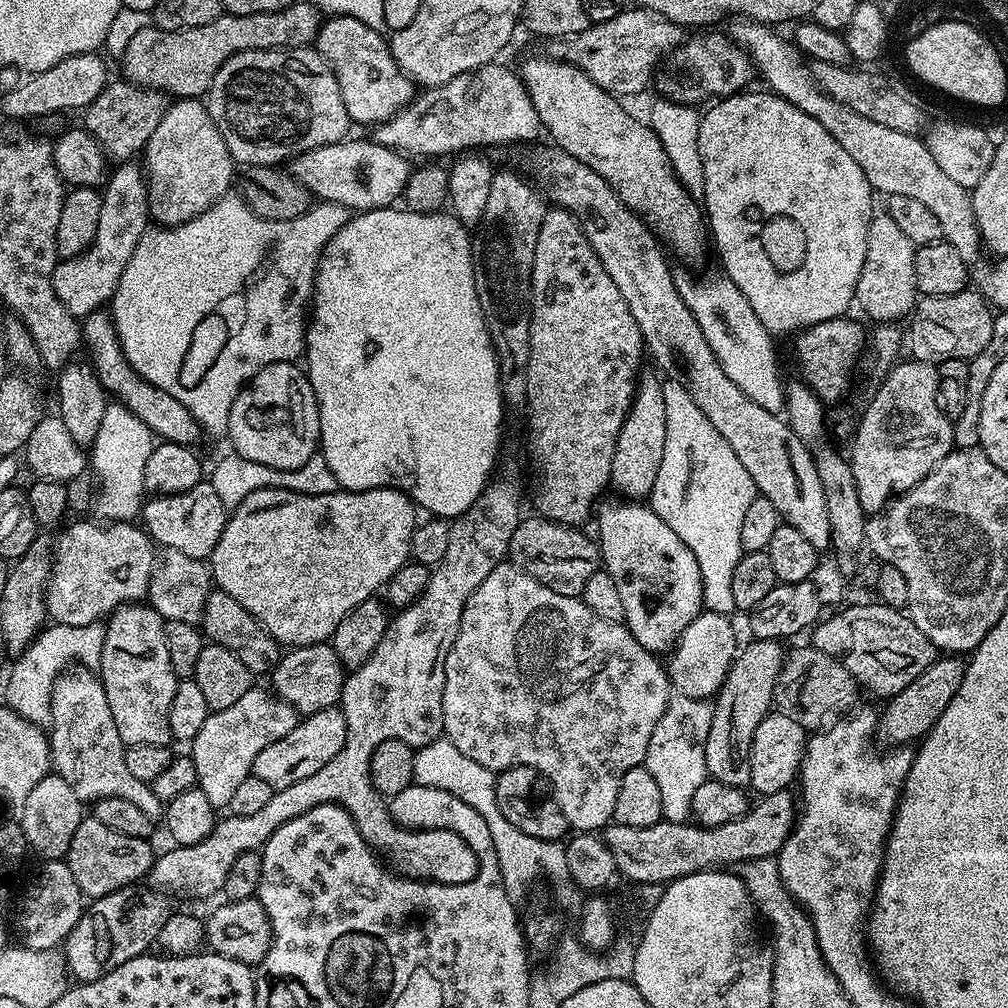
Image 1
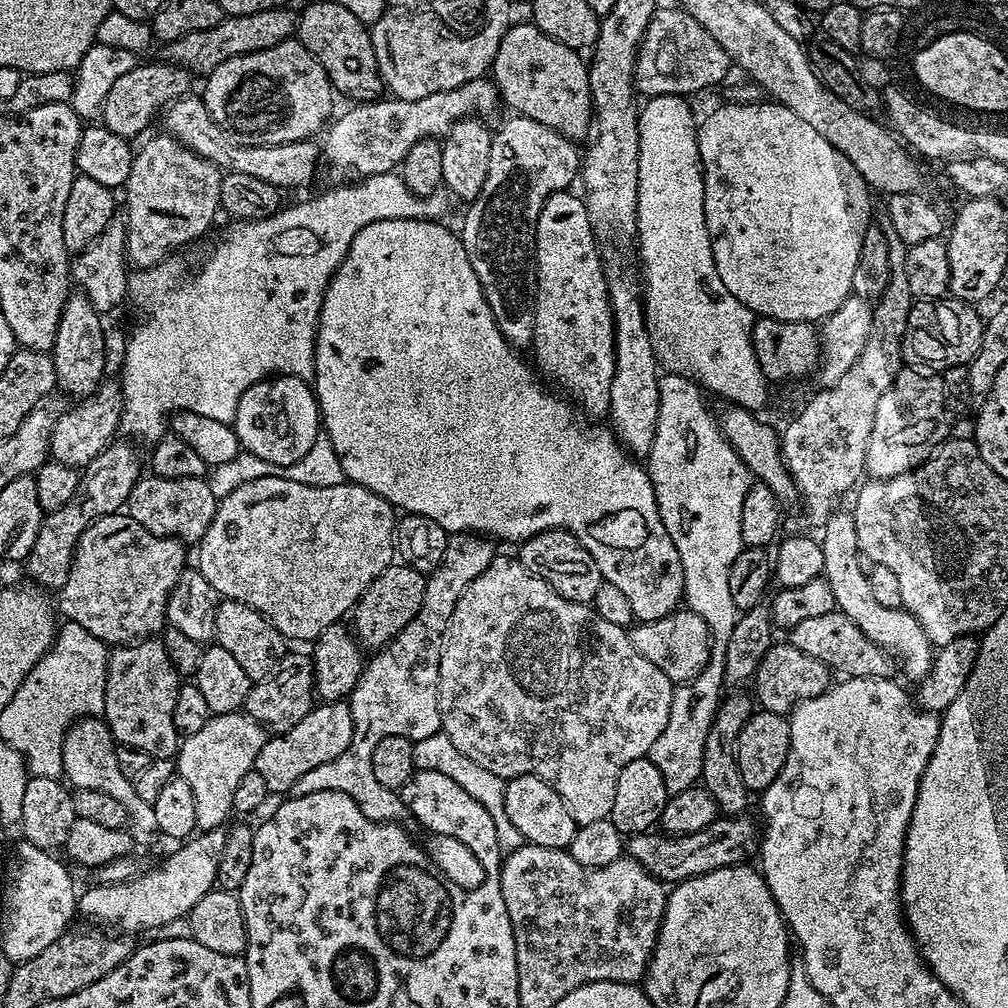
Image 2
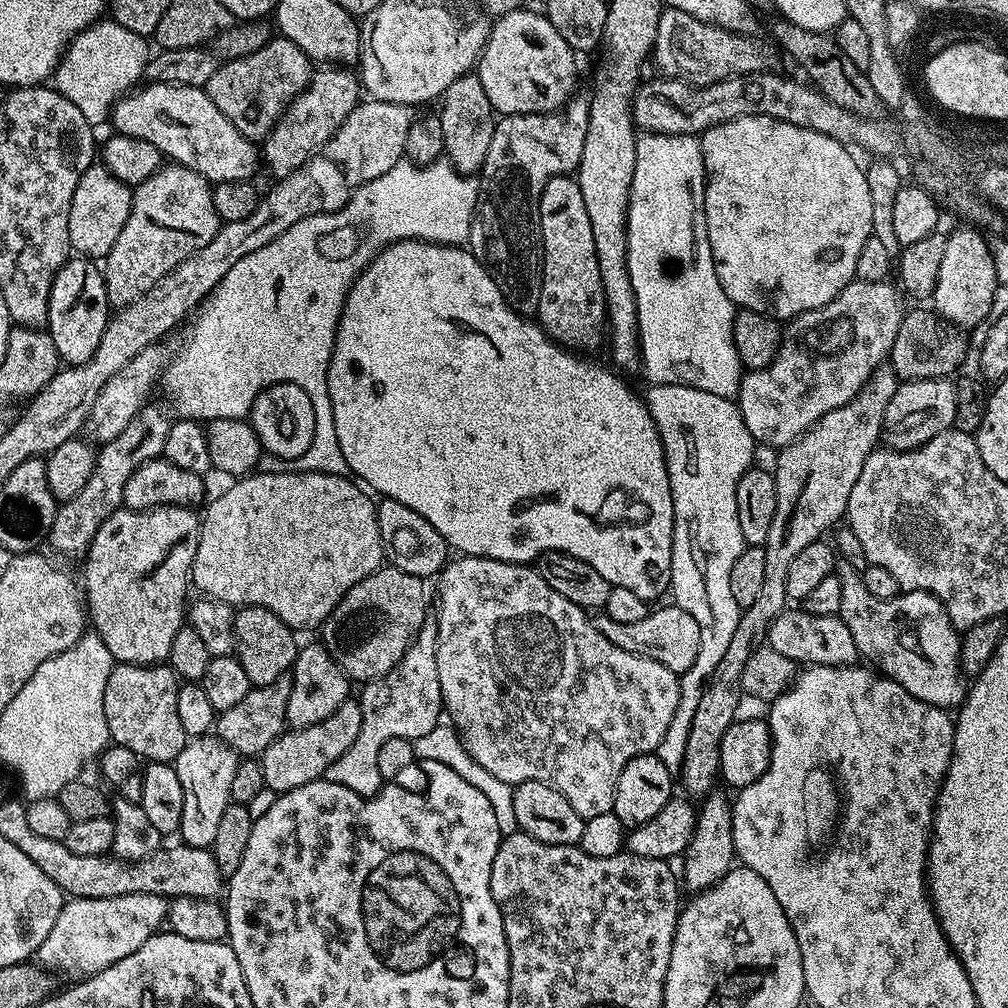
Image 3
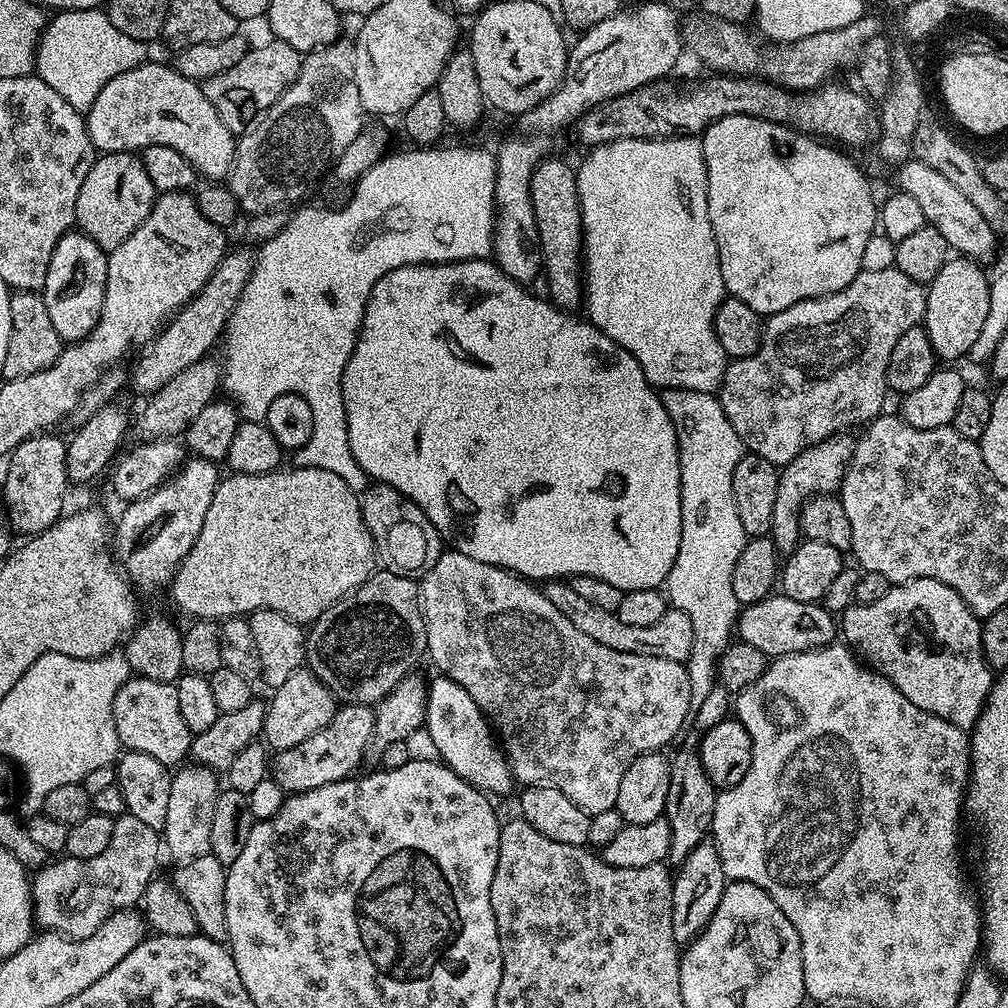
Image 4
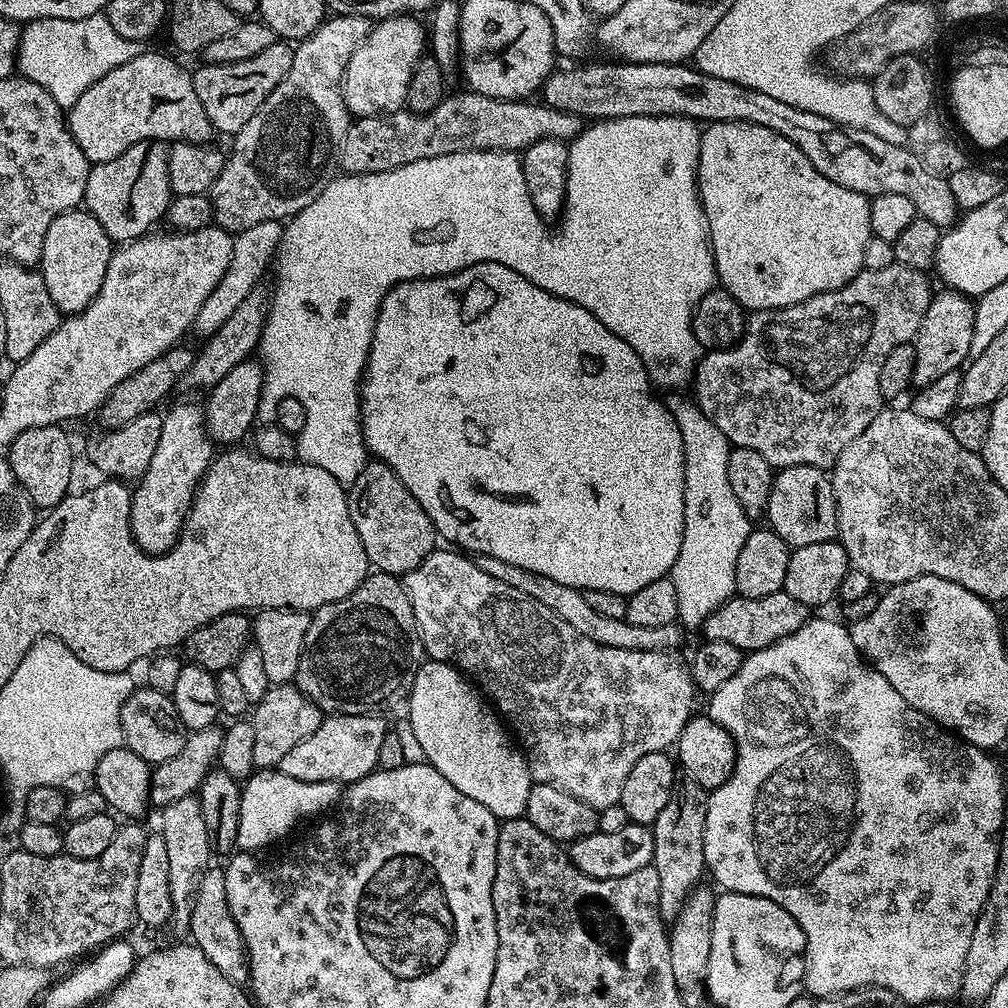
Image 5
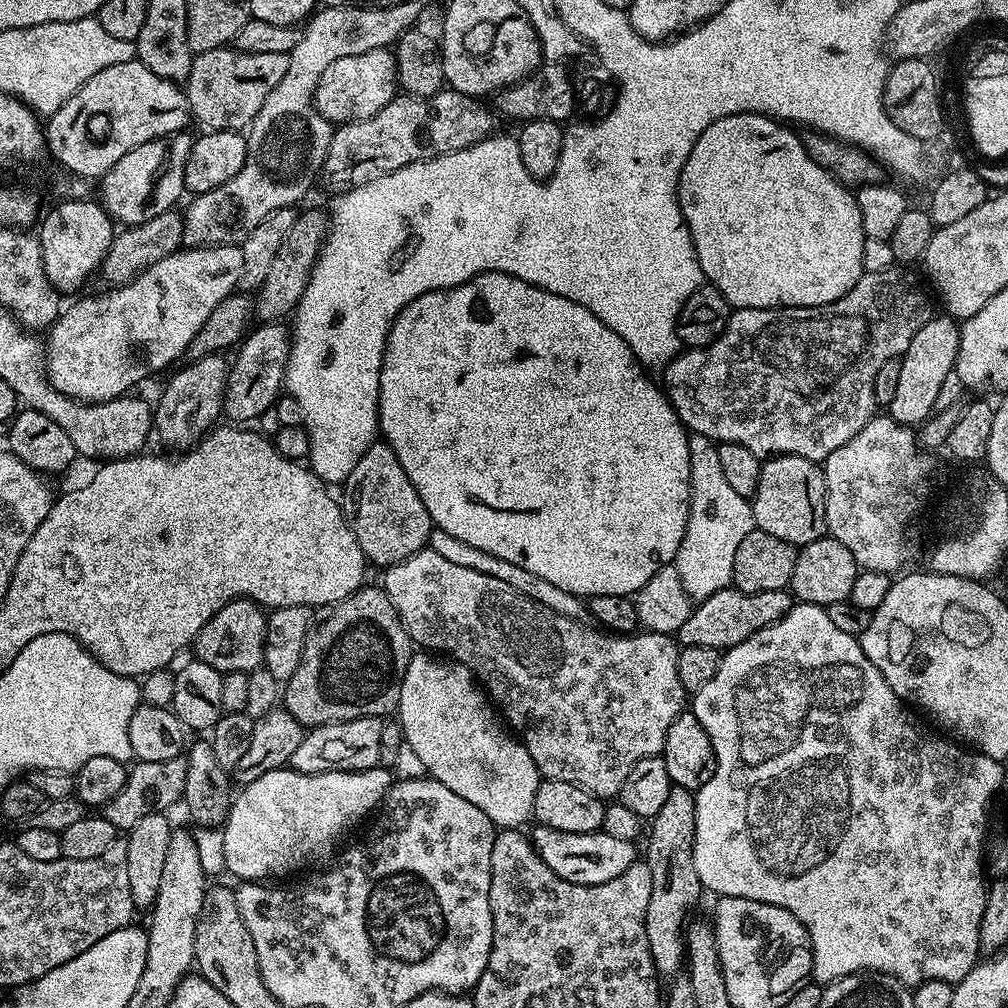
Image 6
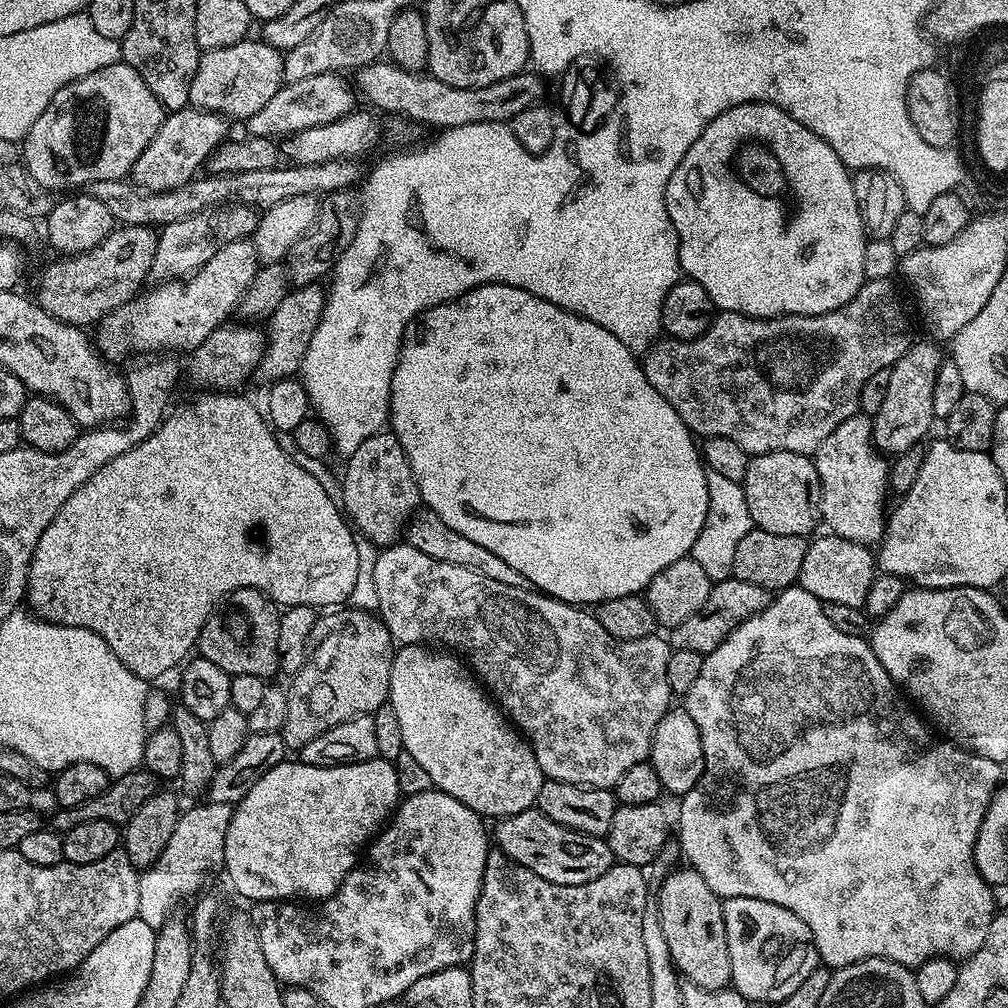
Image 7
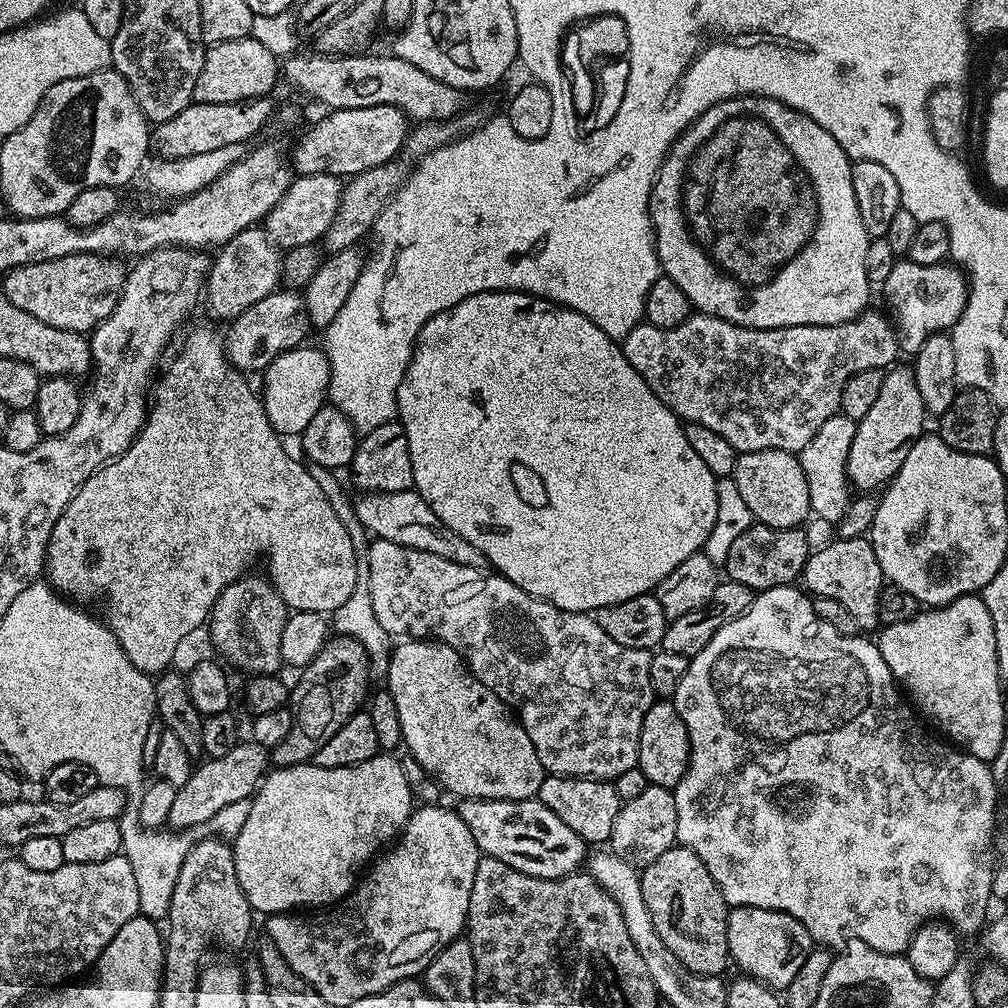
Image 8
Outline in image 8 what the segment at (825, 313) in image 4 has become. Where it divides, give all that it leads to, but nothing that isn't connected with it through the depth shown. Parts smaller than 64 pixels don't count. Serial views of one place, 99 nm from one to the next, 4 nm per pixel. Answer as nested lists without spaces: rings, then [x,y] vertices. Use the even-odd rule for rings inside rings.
[[[865,310],[858,318],[850,322],[842,322],[838,326],[786,326],[785,328],[743,328],[717,316],[693,314],[673,328],[659,328],[653,324],[641,322],[634,330],[630,330],[630,334],[624,336],[622,347],[630,366],[634,366],[634,370],[642,374],[646,386],[650,386],[650,390],[654,390],[654,394],[658,394],[662,403],[681,421],[701,424],[714,430],[714,434],[722,434],[722,438],[726,438],[726,442],[730,442],[730,446],[734,446],[737,453],[754,450],[786,450],[799,454],[808,445],[810,438],[814,438],[814,434],[822,430],[822,422],[826,422],[826,418],[840,412],[844,387],[848,385],[854,374],[875,368],[887,369],[897,363],[896,356],[899,357],[901,351],[896,341],[896,329],[893,328],[891,319],[883,311],[882,313],[872,311]]]

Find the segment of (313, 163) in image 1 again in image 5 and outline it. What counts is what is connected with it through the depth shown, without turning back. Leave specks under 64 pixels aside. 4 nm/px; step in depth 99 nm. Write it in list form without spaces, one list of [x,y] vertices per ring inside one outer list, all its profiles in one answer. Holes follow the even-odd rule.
[[[152,50],[144,51],[138,58],[130,58],[130,62],[126,62],[126,66],[118,66],[118,70],[110,70],[110,74],[106,74],[106,78],[98,78],[98,82],[94,82],[94,86],[90,86],[90,90],[86,90],[86,94],[82,94],[82,98],[78,98],[78,102],[74,102],[74,106],[67,109],[66,119],[70,134],[74,138],[74,142],[78,142],[82,154],[86,154],[89,165],[101,164],[110,158],[118,158],[118,154],[122,154],[122,150],[130,150],[130,146],[143,140],[162,140],[165,142],[185,140],[191,144],[207,144],[214,136],[210,118],[206,118],[206,110],[202,110],[202,102],[198,102],[198,94],[194,94],[192,72],[189,69],[184,69],[178,61],[171,60],[170,57],[163,56],[160,52],[152,52]]]

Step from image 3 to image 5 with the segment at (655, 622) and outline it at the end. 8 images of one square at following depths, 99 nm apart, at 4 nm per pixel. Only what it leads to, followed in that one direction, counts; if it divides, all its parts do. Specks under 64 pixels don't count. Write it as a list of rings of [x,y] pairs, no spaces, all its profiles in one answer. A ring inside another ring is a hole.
[[[476,556],[477,566],[486,570],[490,578],[498,578],[498,582],[506,582],[506,586],[514,586],[522,594],[542,602],[553,614],[558,614],[562,622],[574,626],[578,634],[590,638],[590,642],[598,642],[598,646],[614,646],[614,650],[658,650],[659,652],[671,652],[679,649],[683,642],[685,629],[679,623],[666,626],[634,626],[626,619],[606,618],[598,614],[586,603],[583,591],[570,586],[562,586],[562,582],[554,582],[554,578],[546,578],[542,574],[534,574],[530,570],[522,570],[522,566],[510,566],[510,562],[502,562],[502,558],[490,558],[489,556]]]

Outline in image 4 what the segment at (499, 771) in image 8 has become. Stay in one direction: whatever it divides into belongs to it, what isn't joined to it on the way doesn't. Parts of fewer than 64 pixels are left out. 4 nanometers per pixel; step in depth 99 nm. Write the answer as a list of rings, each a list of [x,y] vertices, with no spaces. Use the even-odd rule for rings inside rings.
[[[436,674],[433,677],[428,684],[424,727],[428,729],[430,738],[434,738],[434,746],[438,746],[439,759],[450,770],[454,770],[454,774],[458,774],[467,784],[472,784],[481,792],[493,797],[506,795],[514,788],[512,771],[487,716],[478,702],[474,702],[474,698],[470,698],[470,694],[466,694],[466,690],[458,686],[458,682],[454,682],[449,676]]]

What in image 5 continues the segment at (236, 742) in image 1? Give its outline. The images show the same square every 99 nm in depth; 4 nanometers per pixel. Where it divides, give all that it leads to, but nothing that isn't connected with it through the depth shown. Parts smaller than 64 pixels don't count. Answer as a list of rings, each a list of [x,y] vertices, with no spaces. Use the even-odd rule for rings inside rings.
[[[195,795],[178,798],[163,810],[159,831],[166,842],[166,862],[168,863],[168,893],[172,899],[171,927],[187,933],[192,923],[192,900],[196,887],[200,885],[202,873],[209,867],[208,856],[213,855],[212,843],[206,834],[206,822],[202,818],[202,806]]]

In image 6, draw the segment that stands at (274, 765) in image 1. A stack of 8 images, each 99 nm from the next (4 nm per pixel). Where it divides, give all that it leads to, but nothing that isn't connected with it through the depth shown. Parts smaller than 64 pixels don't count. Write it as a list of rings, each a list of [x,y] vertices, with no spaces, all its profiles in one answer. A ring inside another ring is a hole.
[[[363,716],[337,724],[323,724],[307,729],[298,750],[294,750],[290,767],[302,774],[327,772],[365,772],[380,764],[380,741],[384,720],[379,716]]]

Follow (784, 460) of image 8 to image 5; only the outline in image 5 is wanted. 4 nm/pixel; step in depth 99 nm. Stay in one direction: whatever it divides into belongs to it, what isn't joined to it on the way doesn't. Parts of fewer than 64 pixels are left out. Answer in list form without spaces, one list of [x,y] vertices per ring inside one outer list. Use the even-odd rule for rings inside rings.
[[[814,466],[779,469],[772,477],[766,524],[774,534],[778,534],[778,538],[782,538],[782,542],[788,544],[789,549],[837,539],[836,499],[829,473]]]

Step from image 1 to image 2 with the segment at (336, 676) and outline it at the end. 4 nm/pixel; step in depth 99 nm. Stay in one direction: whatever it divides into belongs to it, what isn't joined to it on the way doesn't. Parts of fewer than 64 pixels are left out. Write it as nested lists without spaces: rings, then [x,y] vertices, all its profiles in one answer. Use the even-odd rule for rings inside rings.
[[[285,651],[284,657],[276,663],[276,668],[265,678],[257,680],[252,685],[250,694],[246,694],[243,711],[248,713],[265,729],[279,734],[288,732],[290,726],[298,726],[306,714],[314,706],[316,694],[316,671],[312,669],[311,655],[300,652]]]

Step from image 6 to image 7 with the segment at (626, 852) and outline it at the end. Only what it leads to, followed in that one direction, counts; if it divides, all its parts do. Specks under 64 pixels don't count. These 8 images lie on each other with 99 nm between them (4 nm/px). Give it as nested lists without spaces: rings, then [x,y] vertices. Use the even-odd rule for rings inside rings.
[[[535,806],[522,810],[522,814],[503,817],[497,824],[500,825],[496,832],[494,828],[495,847],[511,860],[526,866],[526,870],[534,870],[538,878],[546,878],[546,882],[562,886],[594,882],[594,878],[602,878],[602,874],[606,874],[606,870],[610,870],[614,863],[607,839],[575,832],[546,818],[546,814],[542,814]]]

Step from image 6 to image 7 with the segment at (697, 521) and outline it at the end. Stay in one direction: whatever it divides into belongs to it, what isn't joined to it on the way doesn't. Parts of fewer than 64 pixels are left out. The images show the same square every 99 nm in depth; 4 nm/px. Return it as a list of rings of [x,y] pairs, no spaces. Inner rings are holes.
[[[708,472],[706,522],[702,522],[702,534],[698,534],[698,542],[694,542],[690,555],[698,562],[698,566],[702,566],[702,570],[706,570],[712,581],[727,580],[732,576],[738,542],[742,542],[742,538],[746,538],[753,527],[750,510],[746,506],[743,483],[730,482],[730,478],[723,474]]]

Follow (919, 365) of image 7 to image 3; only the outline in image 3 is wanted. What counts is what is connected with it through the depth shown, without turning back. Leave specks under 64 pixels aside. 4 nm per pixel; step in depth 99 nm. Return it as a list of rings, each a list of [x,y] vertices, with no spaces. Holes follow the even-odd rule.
[[[972,226],[961,227],[957,232],[947,233],[946,251],[942,254],[942,266],[938,270],[938,282],[932,291],[930,304],[939,319],[960,330],[976,330],[993,315],[992,304],[997,303],[998,285],[994,258],[988,249],[985,233]]]

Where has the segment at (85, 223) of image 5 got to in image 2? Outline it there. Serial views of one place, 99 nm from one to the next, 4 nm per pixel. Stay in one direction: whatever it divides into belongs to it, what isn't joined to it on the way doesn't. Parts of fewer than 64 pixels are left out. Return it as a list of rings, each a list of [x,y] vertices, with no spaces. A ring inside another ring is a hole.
[[[83,294],[69,295],[66,306],[62,310],[62,322],[58,322],[58,334],[54,338],[54,346],[50,353],[56,371],[56,387],[62,393],[69,392],[72,398],[91,396],[105,379],[104,373],[104,324],[101,313],[90,302],[90,298]]]

